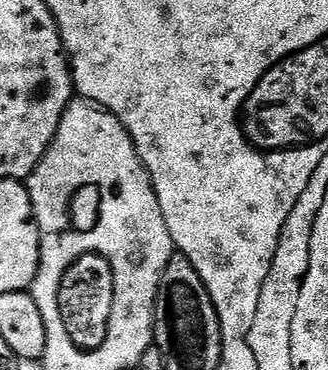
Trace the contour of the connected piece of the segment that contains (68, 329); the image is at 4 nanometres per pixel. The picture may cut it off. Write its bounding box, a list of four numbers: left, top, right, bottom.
[57,256,115,348]

